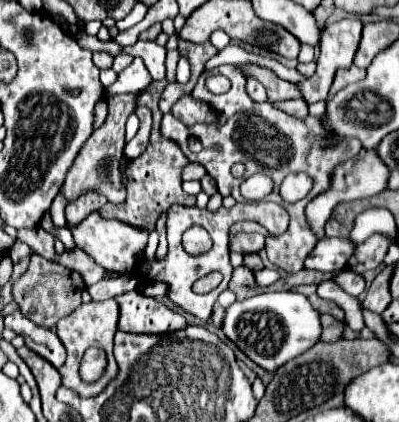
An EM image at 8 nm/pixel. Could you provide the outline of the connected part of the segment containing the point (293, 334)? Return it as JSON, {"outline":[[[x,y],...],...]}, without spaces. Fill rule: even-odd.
{"outline":[[[295,291],[263,293],[245,301],[235,301],[227,307],[221,329],[251,361],[267,371],[277,371],[283,363],[313,347],[321,335],[319,313],[305,295]]]}

